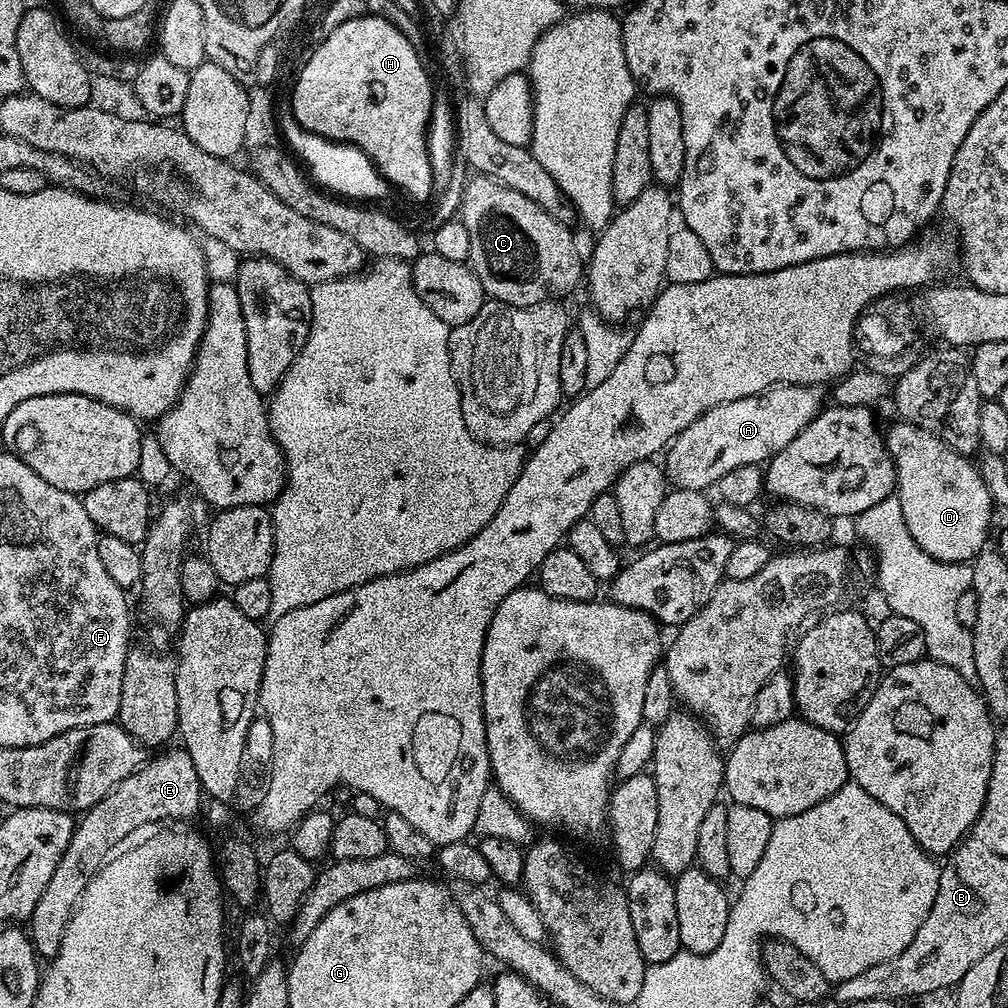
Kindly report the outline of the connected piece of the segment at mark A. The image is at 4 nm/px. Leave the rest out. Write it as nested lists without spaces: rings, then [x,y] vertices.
[[[773,384],[750,398],[738,398],[706,410],[668,445],[662,467],[669,485],[695,492],[711,489],[734,466],[763,465],[778,454],[822,410],[819,387],[810,384]]]

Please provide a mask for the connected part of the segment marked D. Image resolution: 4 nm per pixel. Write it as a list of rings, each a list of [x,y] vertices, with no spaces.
[[[896,422],[892,429],[887,429],[886,443],[896,467],[896,486],[902,502],[902,518],[906,518],[906,526],[914,542],[918,542],[918,546],[922,546],[926,554],[947,564],[963,564],[985,551],[987,544],[984,543],[988,540],[994,505],[979,467],[969,457],[955,452],[944,440],[907,422]]]

